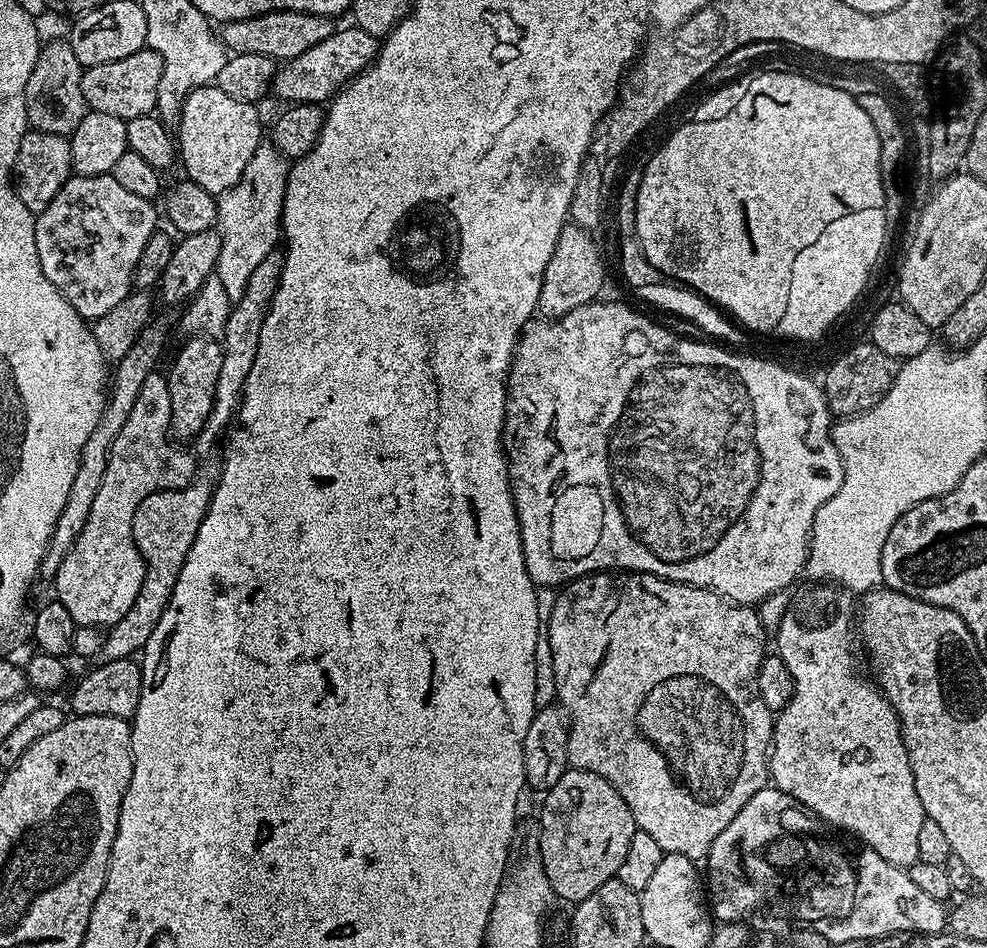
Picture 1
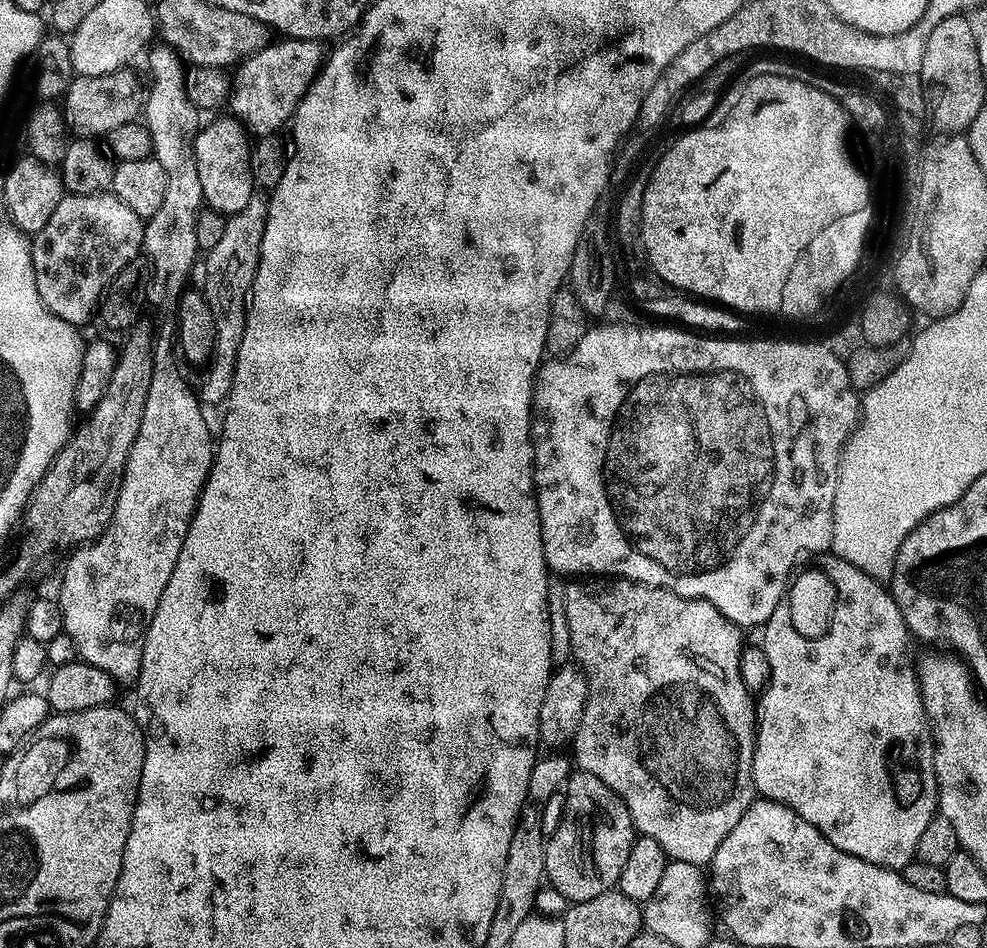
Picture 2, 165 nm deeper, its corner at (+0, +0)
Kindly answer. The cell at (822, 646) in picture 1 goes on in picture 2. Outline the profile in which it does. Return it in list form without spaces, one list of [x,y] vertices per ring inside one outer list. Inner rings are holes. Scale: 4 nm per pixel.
[[[816,554],[808,562],[805,572],[797,571],[791,577],[790,587],[762,628],[762,647],[766,662],[770,662],[770,676],[767,686],[759,693],[754,704],[756,745],[752,751],[752,786],[763,799],[784,804],[806,818],[806,822],[810,822],[810,826],[814,826],[830,842],[834,842],[838,850],[854,854],[854,858],[862,858],[883,868],[903,870],[911,860],[916,859],[918,838],[922,838],[926,826],[930,826],[932,817],[938,812],[938,785],[932,761],[932,725],[929,724],[924,709],[918,668],[914,660],[912,664],[912,648],[908,645],[910,633],[902,618],[902,610],[898,610],[891,591],[881,581],[870,578],[870,574],[858,570],[858,566],[835,554]]]

